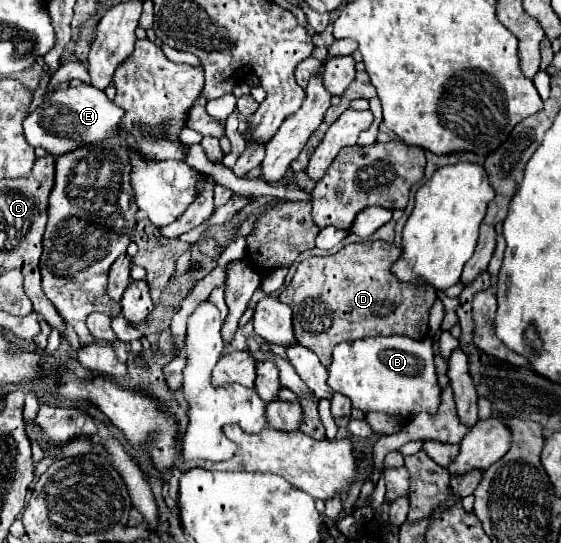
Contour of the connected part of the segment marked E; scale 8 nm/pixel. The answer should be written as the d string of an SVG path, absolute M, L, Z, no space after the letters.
M87 83L79 87L67 87L53 91L25 121L25 137L31 147L43 147L51 155L63 155L77 147L83 147L93 141L101 141L117 135L123 109L107 99L103 91L89 87Z

